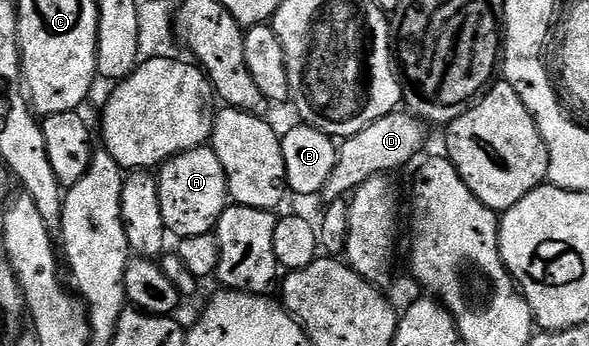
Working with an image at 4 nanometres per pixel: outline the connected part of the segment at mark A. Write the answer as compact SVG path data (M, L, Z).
M213 146L197 147L167 159L156 175L160 213L171 236L187 239L211 234L228 206L230 190L226 184L224 165L216 157Z

